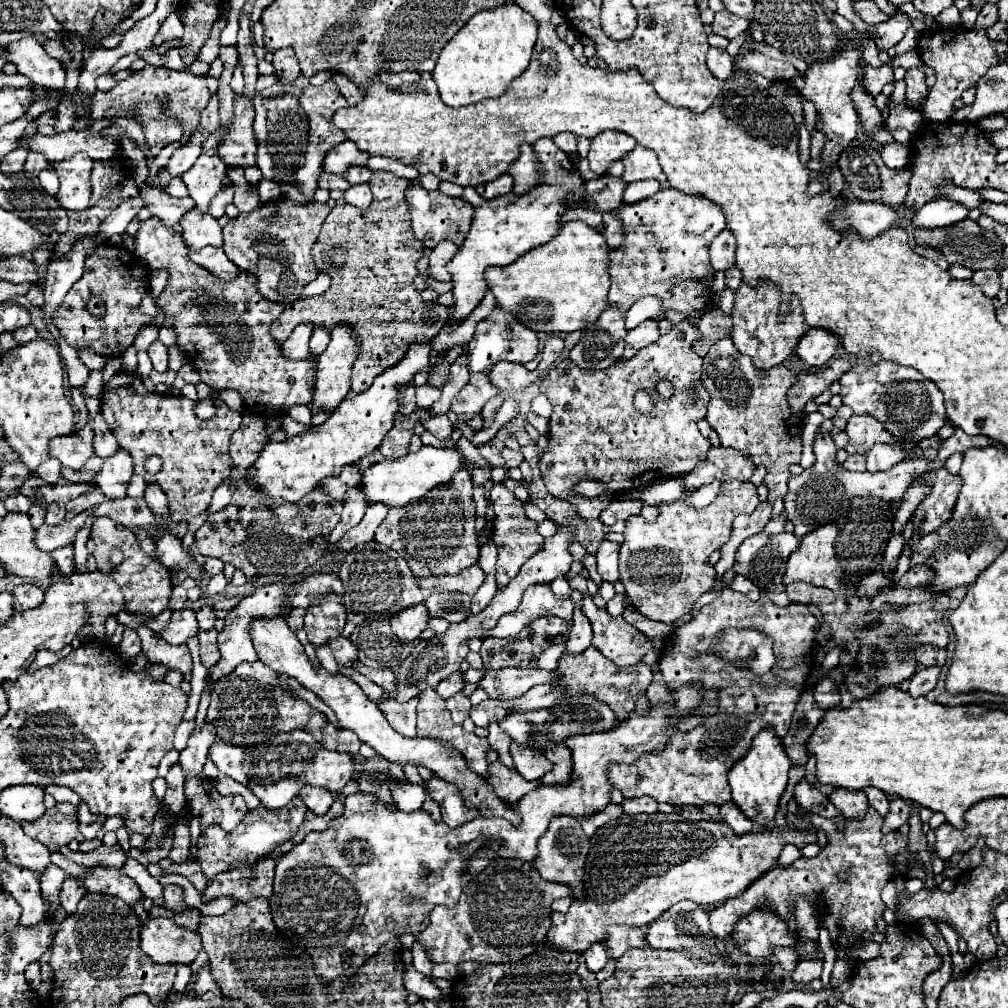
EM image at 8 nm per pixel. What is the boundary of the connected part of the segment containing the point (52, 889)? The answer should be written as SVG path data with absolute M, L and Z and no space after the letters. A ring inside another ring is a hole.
M49 865L49 871L45 871L45 875L41 875L41 889L43 889L43 897L49 899L51 903L59 903L57 895L61 891L61 883L65 881L67 873L63 869L59 869L57 865Z

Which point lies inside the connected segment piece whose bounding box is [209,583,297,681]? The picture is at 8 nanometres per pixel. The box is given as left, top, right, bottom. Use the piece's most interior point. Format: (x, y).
(270, 601)

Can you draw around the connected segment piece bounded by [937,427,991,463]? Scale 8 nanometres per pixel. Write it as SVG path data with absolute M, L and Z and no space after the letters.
M959 427L955 429L955 433L943 443L943 447L939 449L939 457L937 457L937 463L945 463L947 459L949 459L949 455L953 455L955 451L959 451L959 453L965 453L967 449L971 449L971 447L985 447L985 445L989 445L991 443L991 439L989 437L985 437L985 435L967 435L965 431L961 431Z

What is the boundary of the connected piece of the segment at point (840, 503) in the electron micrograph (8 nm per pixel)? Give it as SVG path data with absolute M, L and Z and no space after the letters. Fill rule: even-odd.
M817 431L817 439L815 439L815 447L813 449L815 449L815 457L817 457L815 465L805 469L801 475L793 475L789 479L789 491L785 495L785 513L787 513L787 519L795 525L793 533L799 539L805 537L807 533L827 525L827 523L837 521L849 509L849 503L855 497L873 495L873 497L879 497L879 499L885 499L885 501L901 499L905 489L909 487L909 479L913 475L917 475L917 471L925 471L925 467L929 467L929 463L925 463L925 459L915 457L915 459L897 463L893 469L889 469L885 473L845 471L835 461L837 447L835 447L831 435L829 433L821 435L819 431Z

